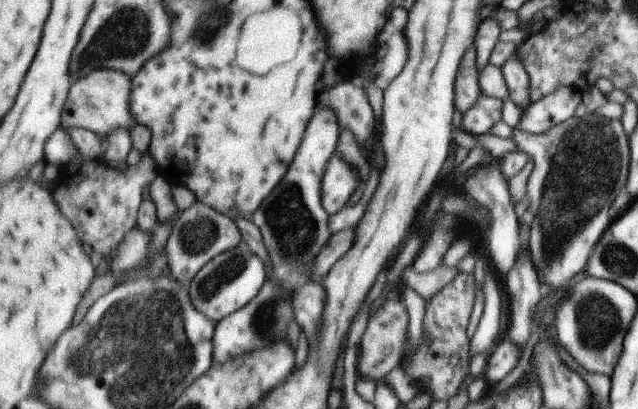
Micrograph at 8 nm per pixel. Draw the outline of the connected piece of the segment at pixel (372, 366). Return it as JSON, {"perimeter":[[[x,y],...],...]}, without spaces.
{"perimeter":[[[393,294],[385,302],[385,306],[377,312],[377,316],[369,324],[369,328],[367,328],[367,332],[365,332],[363,340],[361,340],[361,360],[359,360],[359,368],[361,368],[361,374],[365,378],[383,381],[383,378],[387,378],[387,374],[391,370],[395,370],[397,366],[401,365],[403,357],[406,354],[407,326],[409,326],[409,312],[403,306],[403,302],[399,300],[399,294]]]}

